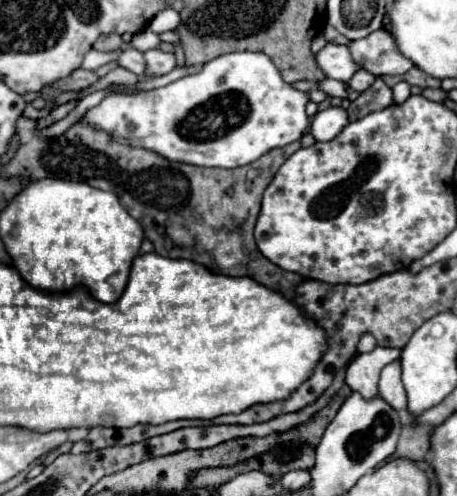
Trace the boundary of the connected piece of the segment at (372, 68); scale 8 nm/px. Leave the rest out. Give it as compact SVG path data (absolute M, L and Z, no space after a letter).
M383 28L371 32L367 38L349 42L349 50L353 60L375 76L405 74L413 68L413 62L407 56L399 54L395 40Z

